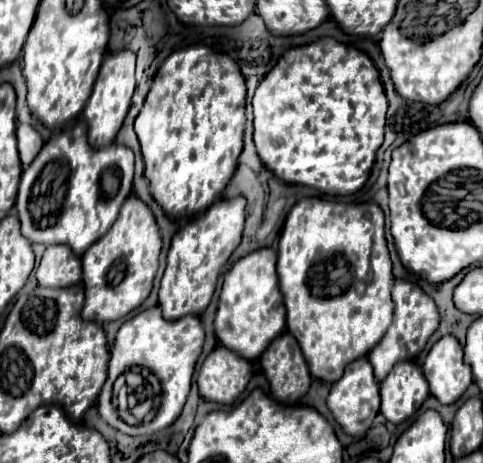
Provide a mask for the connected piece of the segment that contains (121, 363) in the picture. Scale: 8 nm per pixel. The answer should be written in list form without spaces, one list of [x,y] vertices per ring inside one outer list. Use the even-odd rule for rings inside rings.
[[[151,307],[151,309],[145,309],[141,313],[137,313],[135,317],[127,319],[121,329],[117,331],[117,337],[115,337],[115,343],[111,347],[111,361],[109,361],[109,377],[103,385],[103,391],[99,395],[99,401],[97,401],[97,409],[99,409],[99,415],[105,423],[109,423],[111,427],[115,427],[117,431],[121,433],[127,433],[127,435],[145,435],[145,433],[155,433],[155,431],[161,431],[165,427],[169,427],[179,415],[181,415],[181,409],[185,405],[185,399],[189,395],[189,389],[191,389],[191,377],[193,377],[193,369],[195,369],[195,363],[201,355],[201,349],[203,349],[203,325],[199,321],[199,317],[195,315],[187,315],[183,319],[177,319],[177,321],[167,321],[163,319],[161,315],[161,309],[159,307]],[[131,365],[143,365],[147,369],[151,369],[157,379],[161,381],[161,407],[157,411],[157,415],[153,417],[153,421],[149,423],[139,423],[139,425],[127,425],[119,415],[117,415],[117,409],[113,407],[111,403],[111,387],[113,387],[113,381],[125,371],[129,369]]]

